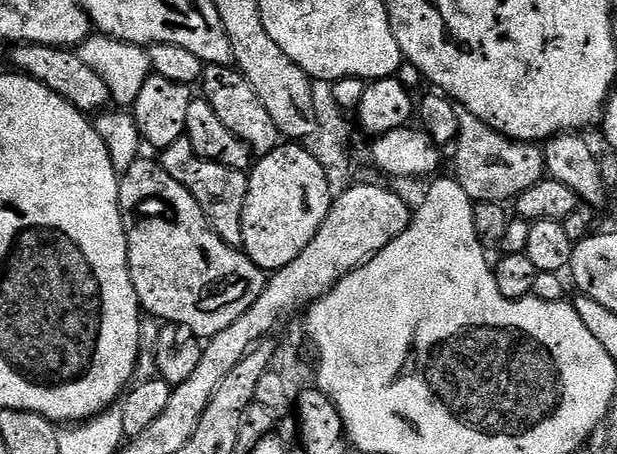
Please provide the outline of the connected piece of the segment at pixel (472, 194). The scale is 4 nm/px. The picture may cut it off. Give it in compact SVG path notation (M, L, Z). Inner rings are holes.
M455 104L459 131L453 144L453 172L457 183L474 202L507 203L544 178L544 150L536 144L520 143L479 121L465 106Z

